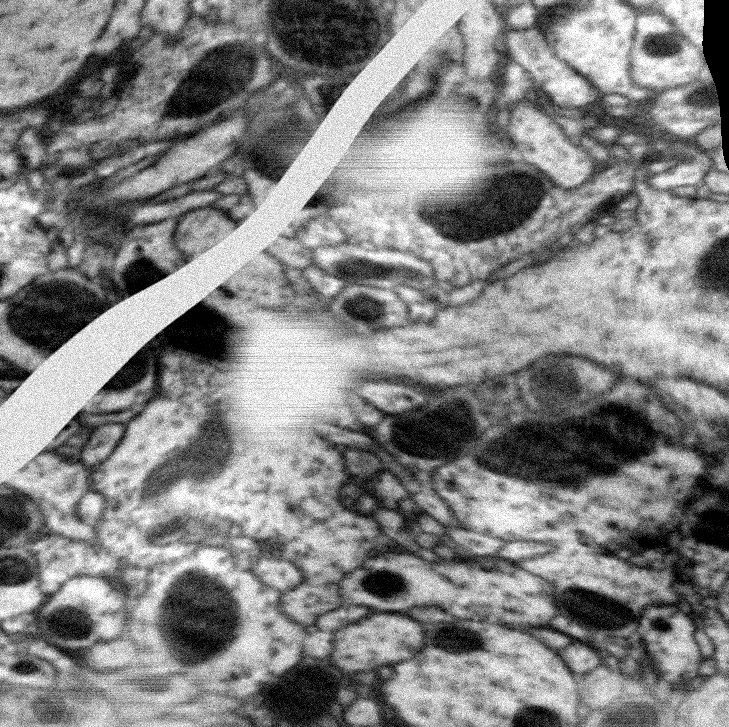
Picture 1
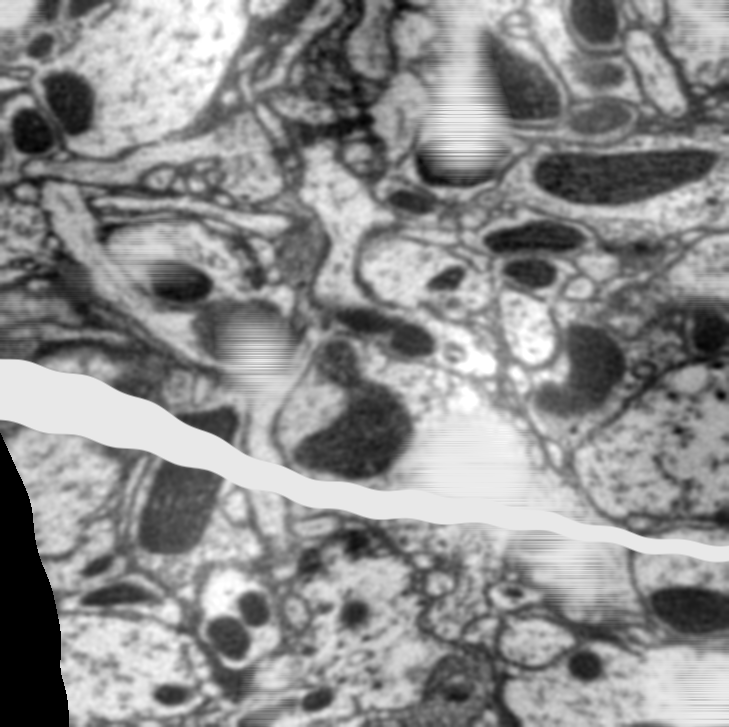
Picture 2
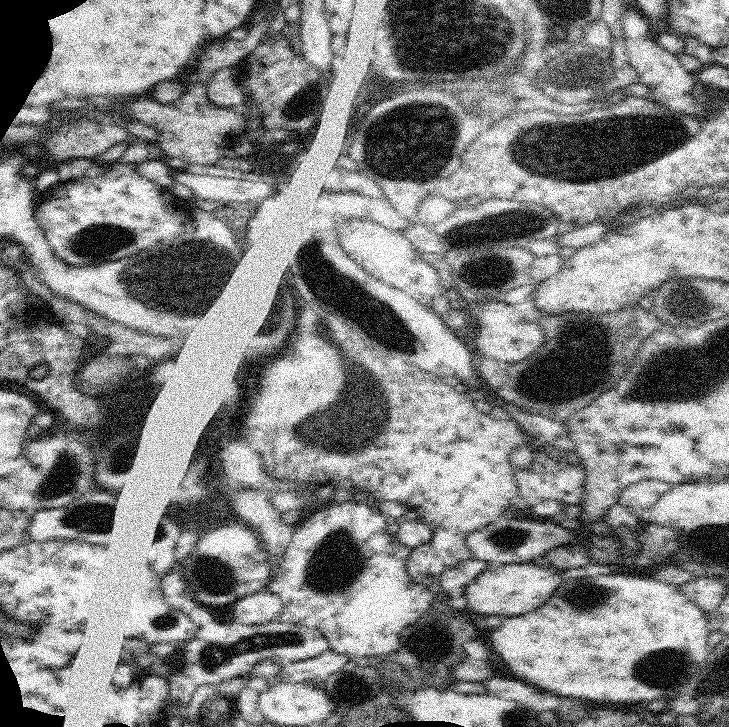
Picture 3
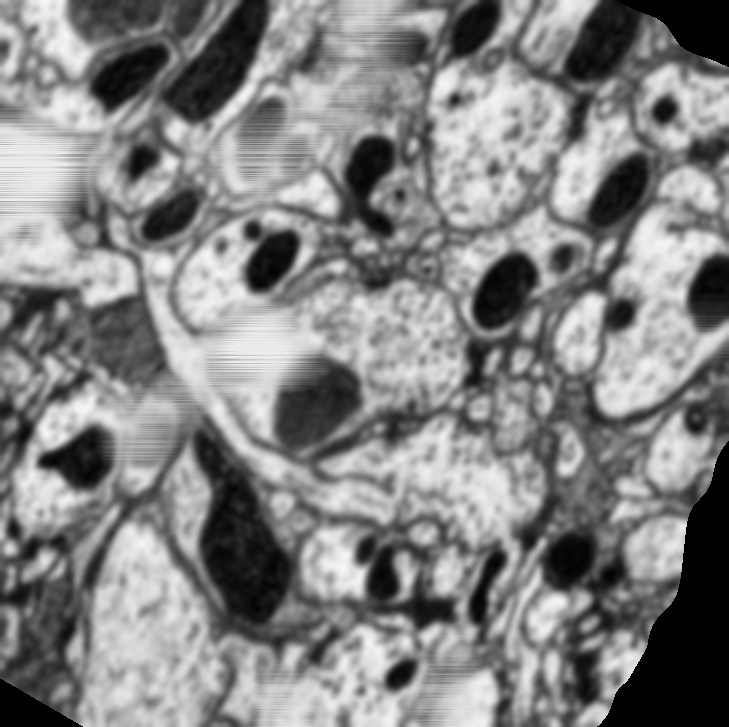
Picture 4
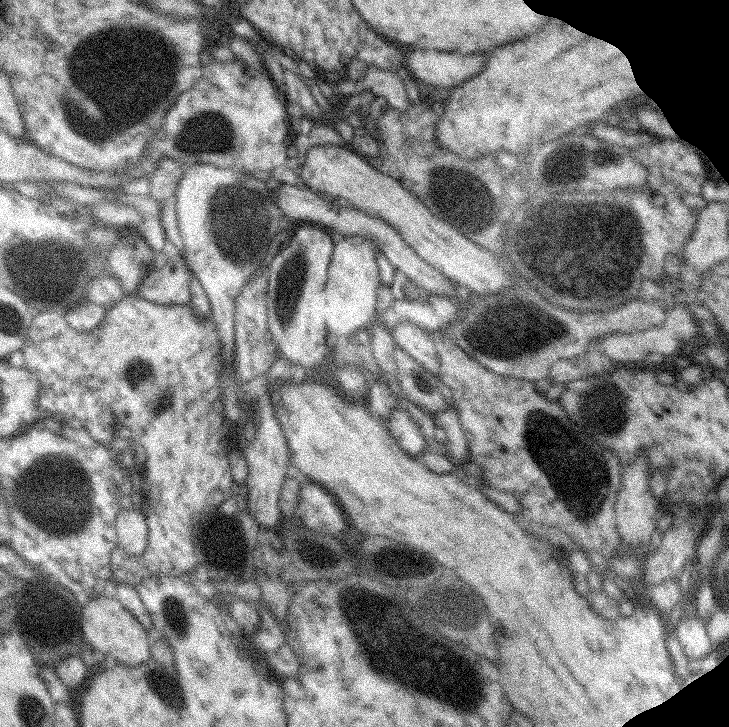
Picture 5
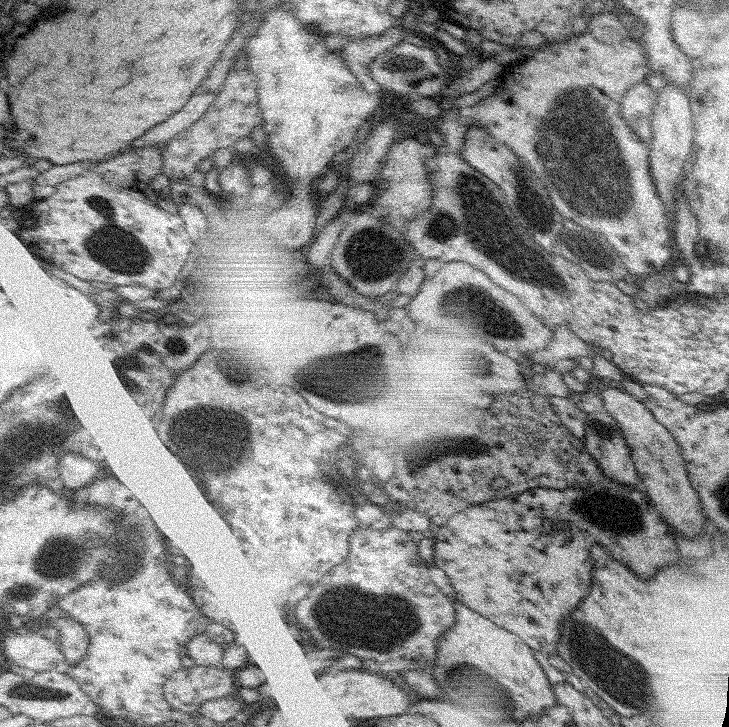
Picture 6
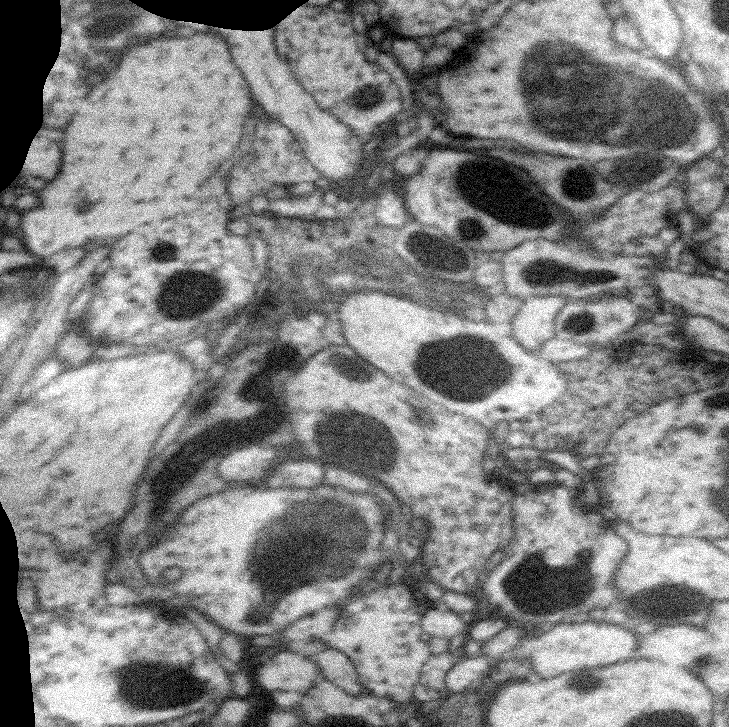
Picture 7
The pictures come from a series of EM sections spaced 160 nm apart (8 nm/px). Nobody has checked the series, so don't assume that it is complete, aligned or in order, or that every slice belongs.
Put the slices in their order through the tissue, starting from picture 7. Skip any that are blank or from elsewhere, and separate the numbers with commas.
7, 6, 4, 2, 3, 1, 5

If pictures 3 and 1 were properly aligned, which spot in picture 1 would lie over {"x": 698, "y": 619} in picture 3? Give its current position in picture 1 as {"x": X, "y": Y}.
{"x": 564, "y": 679}

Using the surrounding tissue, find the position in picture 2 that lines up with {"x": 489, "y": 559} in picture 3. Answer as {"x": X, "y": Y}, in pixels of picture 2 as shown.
{"x": 509, "y": 615}

